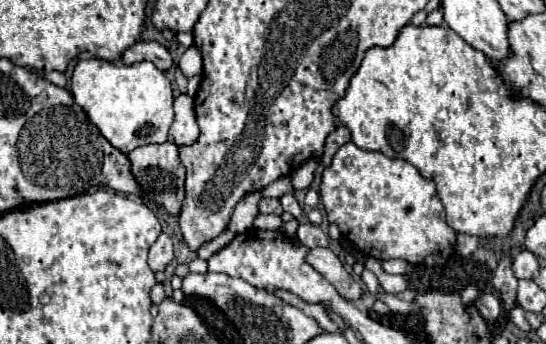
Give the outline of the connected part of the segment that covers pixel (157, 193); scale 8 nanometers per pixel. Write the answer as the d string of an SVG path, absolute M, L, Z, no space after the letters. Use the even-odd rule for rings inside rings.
M167 140L163 144L139 146L129 152L127 158L131 162L131 174L137 180L143 196L163 206L171 216L179 216L185 198L185 166L179 160L179 146L173 140Z

